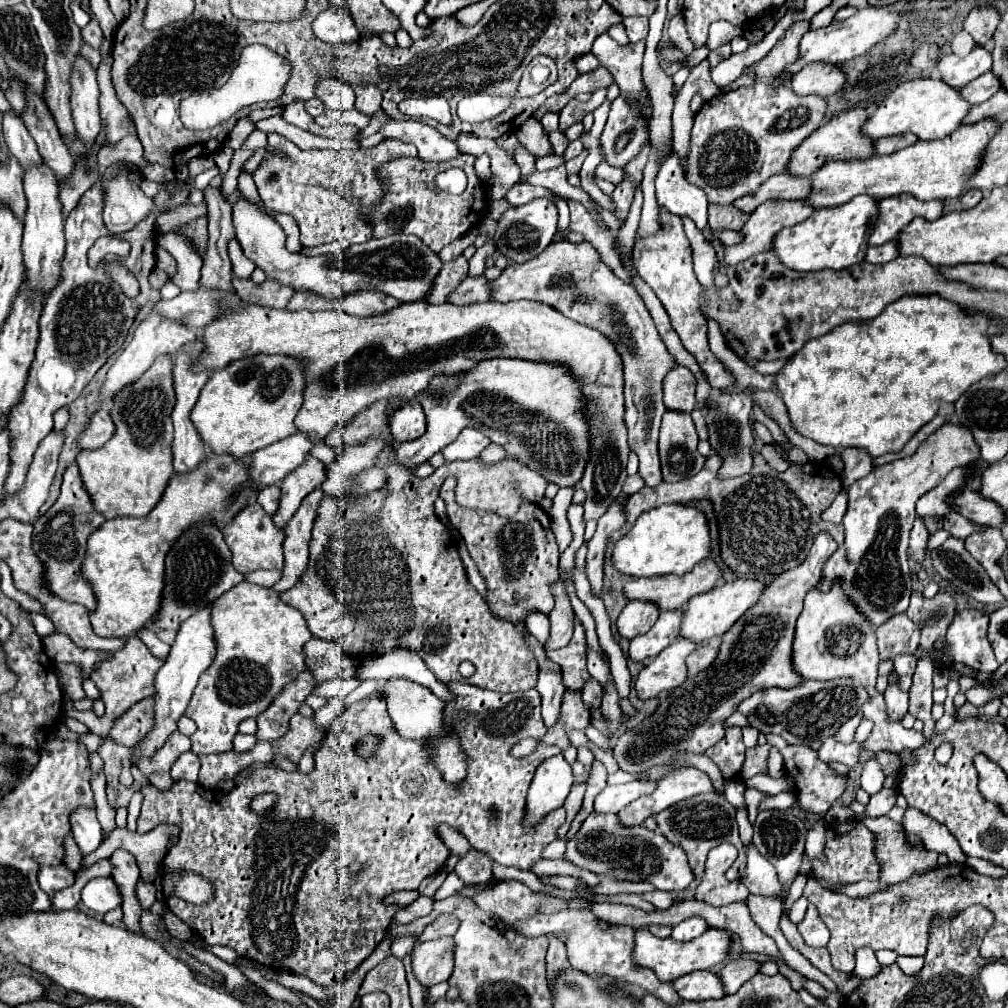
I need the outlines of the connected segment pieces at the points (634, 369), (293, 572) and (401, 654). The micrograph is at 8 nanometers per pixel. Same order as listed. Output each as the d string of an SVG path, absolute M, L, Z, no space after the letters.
M560 241L560 243L552 243L546 251L542 251L538 257L518 265L518 263L508 263L508 267L500 273L500 277L496 277L494 281L490 281L492 287L492 299L498 303L508 303L508 301L516 301L516 299L530 299L530 301L540 301L546 303L554 309L558 309L564 317L588 325L592 329L602 331L618 349L618 353L622 355L624 361L624 405L626 405L626 427L628 427L628 445L630 451L634 451L640 459L640 475L646 481L648 487L656 487L662 483L662 473L660 473L660 459L658 459L658 429L660 429L660 421L664 415L664 403L662 403L662 377L676 365L672 355L668 353L664 341L660 339L660 333L642 301L642 297L636 293L634 287L626 285L624 281L620 281L602 261L600 255L596 253L596 249L584 241L584 243L570 243L570 241Z
M314 489L310 495L306 495L302 505L294 513L294 517L290 517L290 525L286 525L286 531L284 531L286 533L286 539L284 539L286 563L284 563L282 579L272 585L272 589L276 593L282 593L282 591L294 587L300 581L302 573L306 571L310 531L312 531L316 509L318 509L318 503L322 497L324 497L322 489Z
M396 647L374 661L362 661L360 667L356 669L356 677L360 681L386 679L386 677L396 677L396 675L422 683L440 699L450 699L450 691L446 691L442 681L436 681L434 673L430 673L424 661L408 647Z

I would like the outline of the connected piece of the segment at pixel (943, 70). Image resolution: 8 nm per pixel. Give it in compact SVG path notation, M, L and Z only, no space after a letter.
M974 47L972 53L966 57L946 55L938 61L940 79L958 91L964 85L968 85L972 79L990 71L990 67L992 67L992 55L986 47Z

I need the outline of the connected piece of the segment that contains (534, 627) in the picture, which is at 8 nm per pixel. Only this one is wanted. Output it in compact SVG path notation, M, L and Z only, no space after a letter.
M530 613L528 623L526 623L526 629L530 633L534 633L534 635L544 635L544 637L536 637L536 641L540 643L540 647L544 647L546 641L548 641L548 635L550 635L548 615L544 615L544 613Z

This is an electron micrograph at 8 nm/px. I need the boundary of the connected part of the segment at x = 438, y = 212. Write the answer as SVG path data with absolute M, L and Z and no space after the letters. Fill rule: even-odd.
M458 155L452 161L444 163L428 163L422 159L412 159L412 157L396 157L378 169L380 183L384 187L384 197L380 205L364 209L362 215L364 219L372 225L374 237L386 237L394 233L406 233L406 235L416 235L422 239L434 253L438 253L442 247L452 243L454 239L462 237L468 229L476 227L480 219L484 219L488 211L486 203L486 191L480 183L480 177L474 171L474 157L472 155ZM458 167L466 173L468 177L468 187L462 195L450 195L450 193L440 193L434 185L434 177L446 169Z

